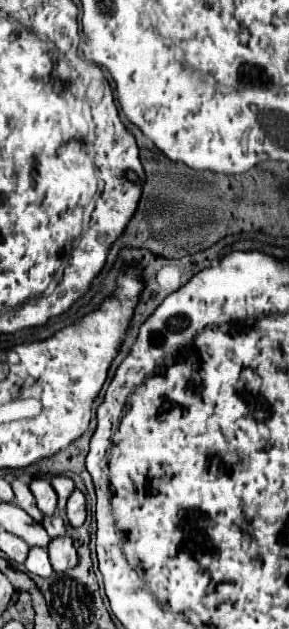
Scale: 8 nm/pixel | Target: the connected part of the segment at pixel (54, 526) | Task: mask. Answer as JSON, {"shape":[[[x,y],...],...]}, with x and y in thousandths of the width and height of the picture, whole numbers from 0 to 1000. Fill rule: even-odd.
{"shape":[[[197,814],[183,817],[183,820],[149,820],[149,839],[163,843],[163,849],[176,852],[176,855],[190,855],[190,852],[218,852],[225,849],[225,833],[218,833],[218,824],[211,820],[197,820]]]}

